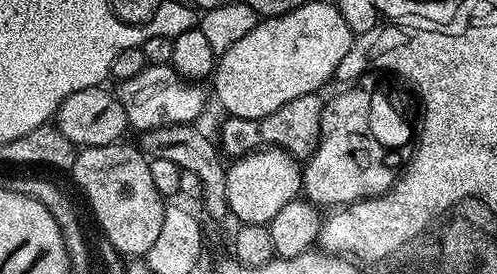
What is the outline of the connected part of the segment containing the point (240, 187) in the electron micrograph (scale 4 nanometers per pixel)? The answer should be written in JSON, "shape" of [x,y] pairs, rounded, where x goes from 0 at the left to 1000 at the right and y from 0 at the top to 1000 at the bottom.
{"shape":[[[549,536],[477,577],[455,624],[461,788],[489,821],[541,825],[555,781],[608,704],[608,620],[610,606],[584,562]]]}

